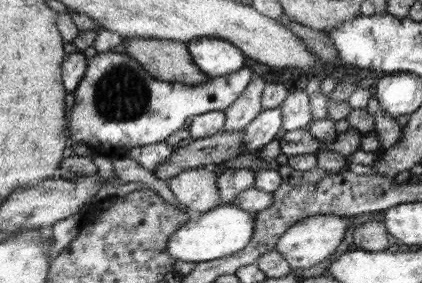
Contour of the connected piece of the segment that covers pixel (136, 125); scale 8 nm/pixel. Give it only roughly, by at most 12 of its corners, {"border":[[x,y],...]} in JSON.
{"border":[[126,53],[87,60],[68,115],[100,160],[223,111],[248,67],[186,86]]}

